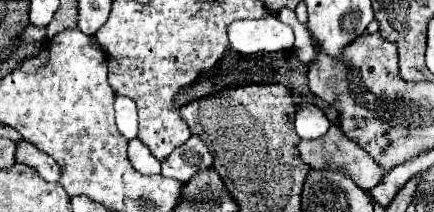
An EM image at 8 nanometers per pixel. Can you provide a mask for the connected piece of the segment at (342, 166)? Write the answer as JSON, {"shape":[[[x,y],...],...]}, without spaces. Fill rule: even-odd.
{"shape":[[[331,126],[329,132],[323,138],[317,140],[301,140],[299,142],[299,152],[305,164],[309,164],[315,170],[335,170],[335,172],[343,172],[347,174],[361,190],[369,192],[371,188],[375,188],[379,182],[383,182],[385,178],[385,170],[377,166],[377,162],[365,154],[363,148],[359,148],[355,142],[351,142],[337,126]]]}

